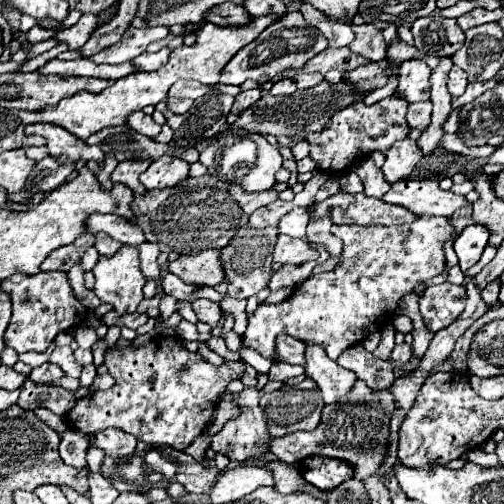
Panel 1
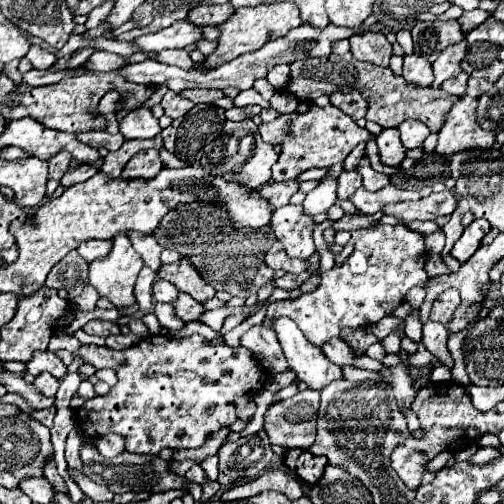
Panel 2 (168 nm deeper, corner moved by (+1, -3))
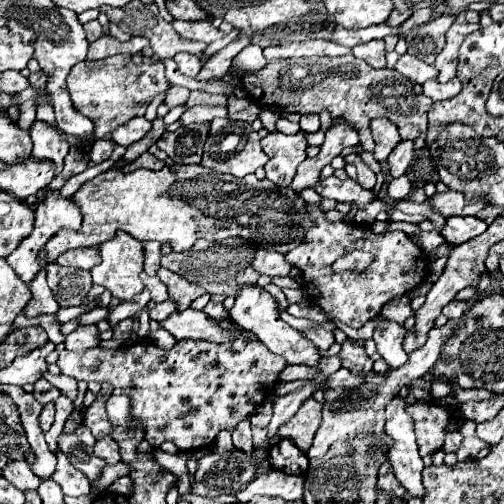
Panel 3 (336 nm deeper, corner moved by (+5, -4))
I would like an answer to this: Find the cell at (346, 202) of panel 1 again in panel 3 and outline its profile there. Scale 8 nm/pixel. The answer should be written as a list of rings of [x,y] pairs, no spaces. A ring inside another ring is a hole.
[[[459,191],[435,193],[429,199],[429,203],[433,203],[433,209],[445,217],[449,217],[449,215],[475,215],[477,211],[487,207],[487,203],[481,203],[481,201],[471,201],[471,203],[467,201],[465,203],[465,195],[461,195]]]

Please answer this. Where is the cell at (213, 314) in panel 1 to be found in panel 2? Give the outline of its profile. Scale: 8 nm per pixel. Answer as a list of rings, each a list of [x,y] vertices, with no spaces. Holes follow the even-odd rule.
[[[179,294],[179,298],[173,302],[173,306],[175,306],[175,314],[185,322],[197,320],[205,312],[203,304],[197,302],[195,298],[191,298],[189,294]]]

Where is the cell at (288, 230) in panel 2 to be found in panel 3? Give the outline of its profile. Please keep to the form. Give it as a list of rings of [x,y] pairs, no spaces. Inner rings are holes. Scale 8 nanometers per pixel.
[[[311,205],[309,211],[313,213],[317,227],[311,227],[305,233],[305,243],[295,247],[285,255],[285,259],[301,269],[303,283],[307,291],[311,291],[313,301],[321,307],[321,311],[329,313],[331,317],[347,323],[353,329],[363,327],[367,321],[373,321],[383,305],[393,297],[401,297],[423,283],[427,277],[427,259],[419,245],[415,245],[403,231],[389,231],[389,233],[373,233],[359,227],[355,221],[335,221],[331,223],[319,211],[317,205]],[[353,249],[363,249],[375,255],[375,263],[365,273],[343,271],[335,273],[331,269],[333,261]]]

